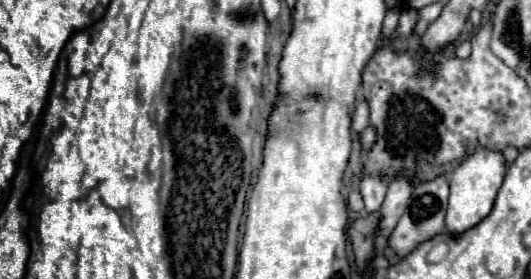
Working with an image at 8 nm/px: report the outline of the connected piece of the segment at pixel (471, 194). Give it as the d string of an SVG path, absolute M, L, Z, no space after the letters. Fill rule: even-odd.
M481 146L475 148L473 154L465 156L465 160L453 170L451 174L451 196L449 196L449 210L447 210L447 232L461 234L475 224L479 224L493 208L493 200L501 182L505 178L505 156L503 152L491 152Z

